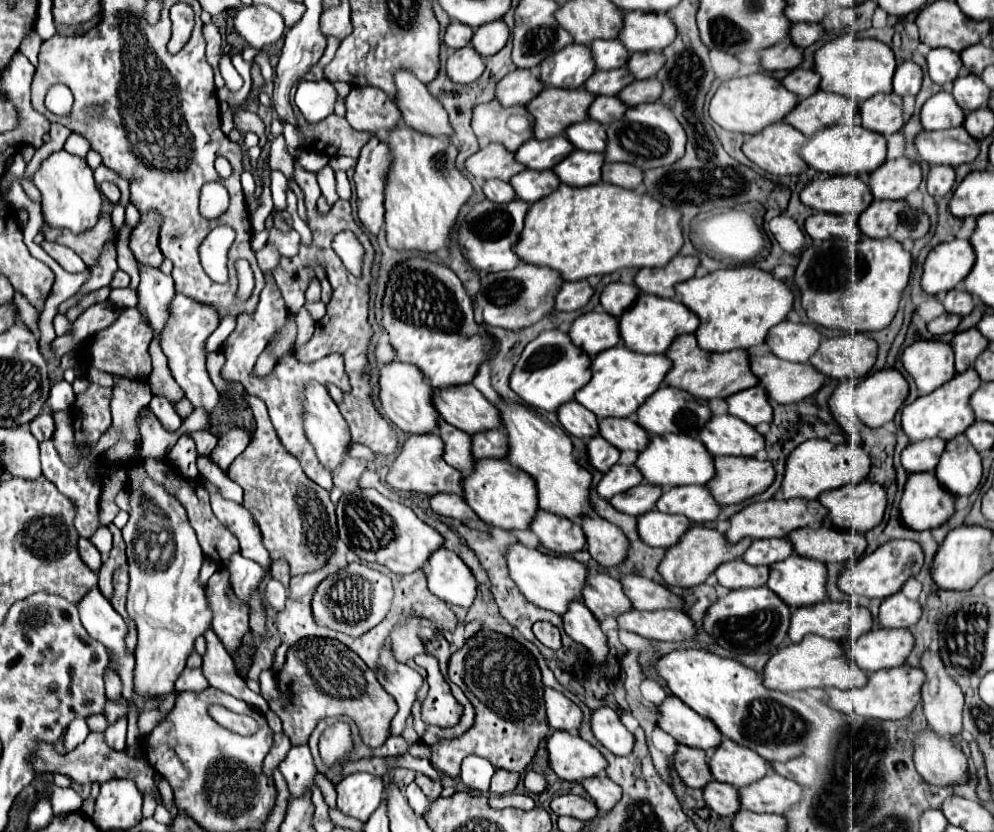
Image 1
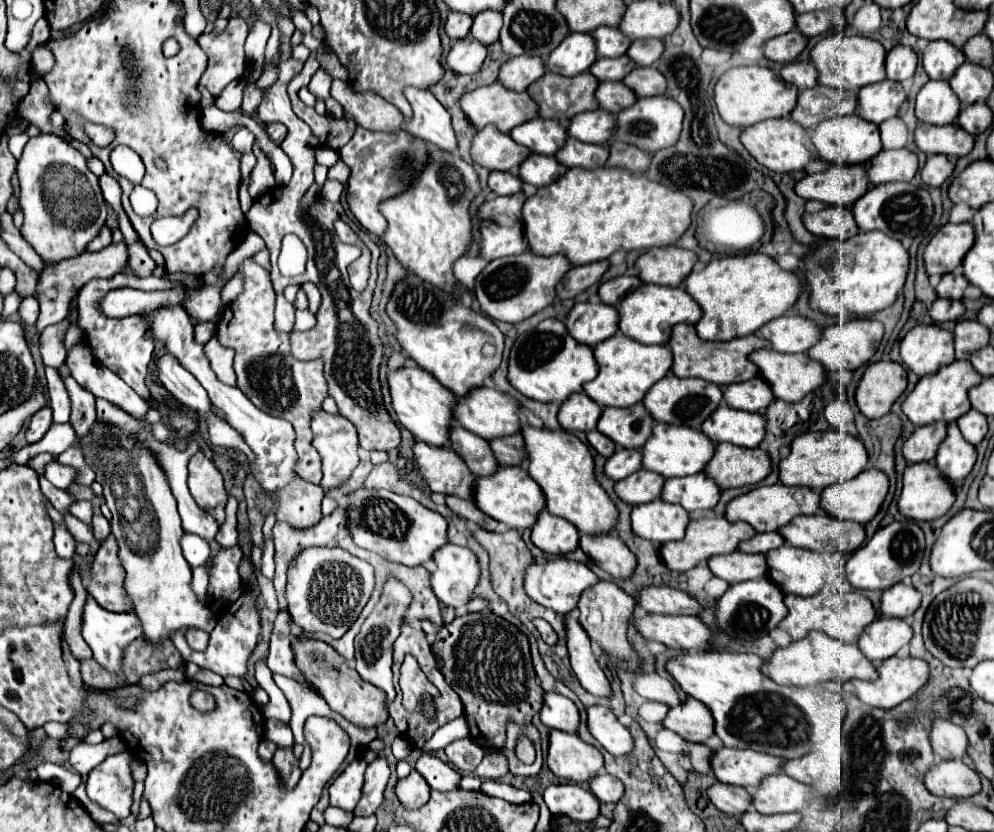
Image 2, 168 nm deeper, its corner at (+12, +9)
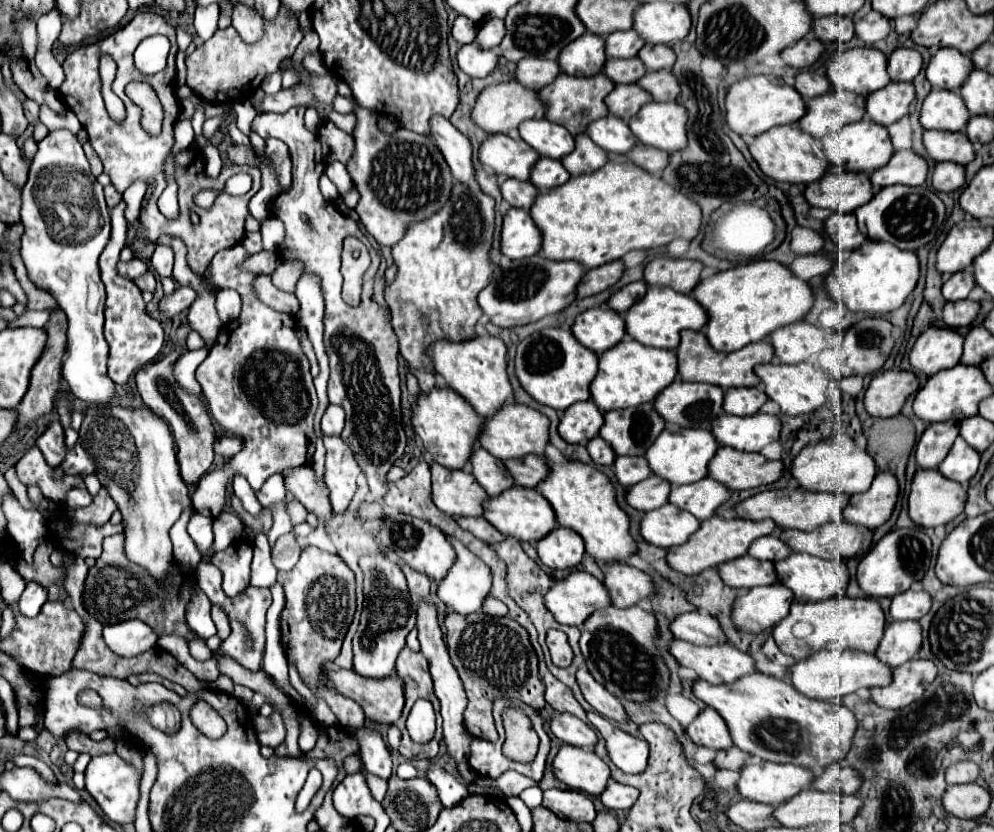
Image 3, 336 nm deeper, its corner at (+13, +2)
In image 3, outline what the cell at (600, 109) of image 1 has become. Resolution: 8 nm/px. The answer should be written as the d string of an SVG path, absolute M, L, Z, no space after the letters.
M626 84L626 86L616 86L606 96L604 102L606 102L610 114L628 122L650 100L652 100L652 96L646 90L642 90L638 84Z

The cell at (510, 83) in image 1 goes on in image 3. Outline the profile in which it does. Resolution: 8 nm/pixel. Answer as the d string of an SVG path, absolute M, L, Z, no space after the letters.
M526 58L516 64L516 82L520 82L524 88L540 90L546 84L550 84L558 76L560 68L554 60L542 60L542 58Z

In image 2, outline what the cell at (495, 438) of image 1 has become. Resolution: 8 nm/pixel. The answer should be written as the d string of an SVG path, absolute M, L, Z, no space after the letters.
M511 435L511 437L499 437L495 441L489 441L497 461L501 465L523 465L527 459L525 447L523 447L523 437L521 435Z

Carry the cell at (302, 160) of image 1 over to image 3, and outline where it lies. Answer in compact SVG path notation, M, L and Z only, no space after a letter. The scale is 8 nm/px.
M334 162L334 164L328 164L326 166L326 172L324 172L338 188L338 192L346 192L350 186L352 186L352 180L346 172L346 166L342 162Z

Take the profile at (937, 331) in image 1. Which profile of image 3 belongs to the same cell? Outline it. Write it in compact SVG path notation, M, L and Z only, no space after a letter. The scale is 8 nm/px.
M960 300L960 302L946 302L942 310L942 322L950 328L970 326L978 314L978 302L974 300Z

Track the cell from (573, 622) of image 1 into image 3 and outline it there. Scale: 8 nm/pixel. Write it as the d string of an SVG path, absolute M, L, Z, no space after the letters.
M580 666L578 672L576 672L576 680L578 680L578 686L586 698L586 702L596 710L600 712L602 716L610 718L610 720L616 720L616 722L624 722L628 716L626 716L626 710L622 708L622 704L606 690L602 688L602 684L598 684L588 668Z

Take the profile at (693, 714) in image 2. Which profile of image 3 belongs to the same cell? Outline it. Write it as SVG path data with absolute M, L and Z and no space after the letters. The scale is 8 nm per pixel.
M708 706L700 710L700 714L694 718L690 726L686 726L686 734L694 740L694 744L700 744L706 748L724 750L732 746L732 738L726 722L722 722L722 716Z

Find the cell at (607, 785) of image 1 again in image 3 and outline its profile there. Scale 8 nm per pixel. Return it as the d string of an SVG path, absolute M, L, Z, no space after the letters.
M612 778L608 780L606 790L600 794L600 800L608 810L628 810L636 802L636 798L638 798L636 788L614 782Z

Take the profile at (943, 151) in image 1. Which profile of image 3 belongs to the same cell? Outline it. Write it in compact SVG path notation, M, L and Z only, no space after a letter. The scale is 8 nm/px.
M926 130L924 146L932 160L936 162L956 162L966 166L974 160L974 148L966 134L962 132L944 132L944 130Z

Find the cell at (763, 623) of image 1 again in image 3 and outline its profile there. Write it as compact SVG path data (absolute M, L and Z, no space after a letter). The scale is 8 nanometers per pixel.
M776 582L772 586L758 586L746 594L736 596L732 608L734 626L740 632L760 634L774 628L778 620L786 618L786 612L794 600L794 594L784 584Z

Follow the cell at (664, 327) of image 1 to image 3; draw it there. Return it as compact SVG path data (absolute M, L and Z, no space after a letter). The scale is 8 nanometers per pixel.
M650 286L646 296L626 312L624 320L626 320L626 334L638 340L640 344L674 350L680 342L680 330L702 330L708 316L706 310L690 294L680 294L670 288Z

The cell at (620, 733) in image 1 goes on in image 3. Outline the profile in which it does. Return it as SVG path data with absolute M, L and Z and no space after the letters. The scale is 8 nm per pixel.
M588 712L588 720L592 728L600 734L600 738L606 742L606 750L610 760L628 774L638 774L646 768L648 760L648 744L636 736L630 736L622 732L614 722L608 718Z

